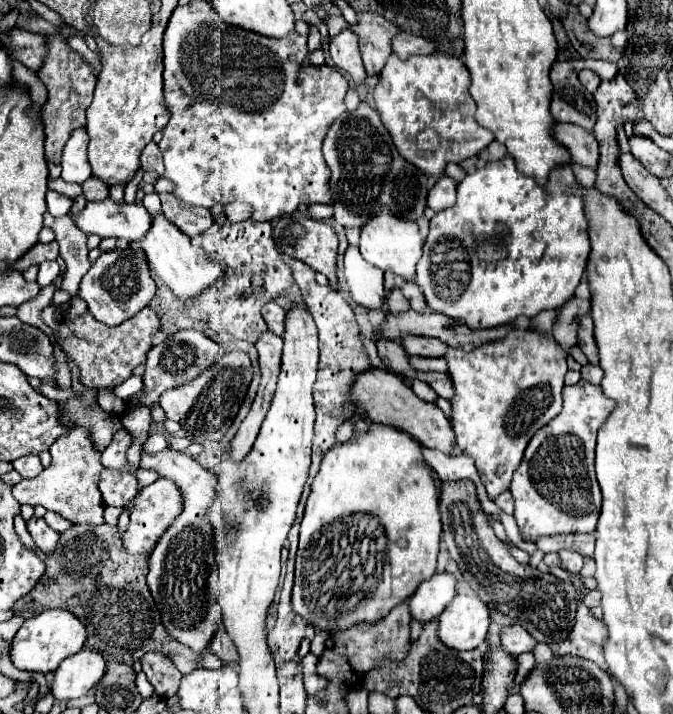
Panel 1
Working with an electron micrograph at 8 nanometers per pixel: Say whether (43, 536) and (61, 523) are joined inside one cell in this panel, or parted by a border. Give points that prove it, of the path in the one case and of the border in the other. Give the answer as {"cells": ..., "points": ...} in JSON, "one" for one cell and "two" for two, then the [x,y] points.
{"cells":"two","points":[[43,518],[44,521],[46,521],[46,523],[52,529],[54,529],[54,531],[57,531],[60,534]]}

